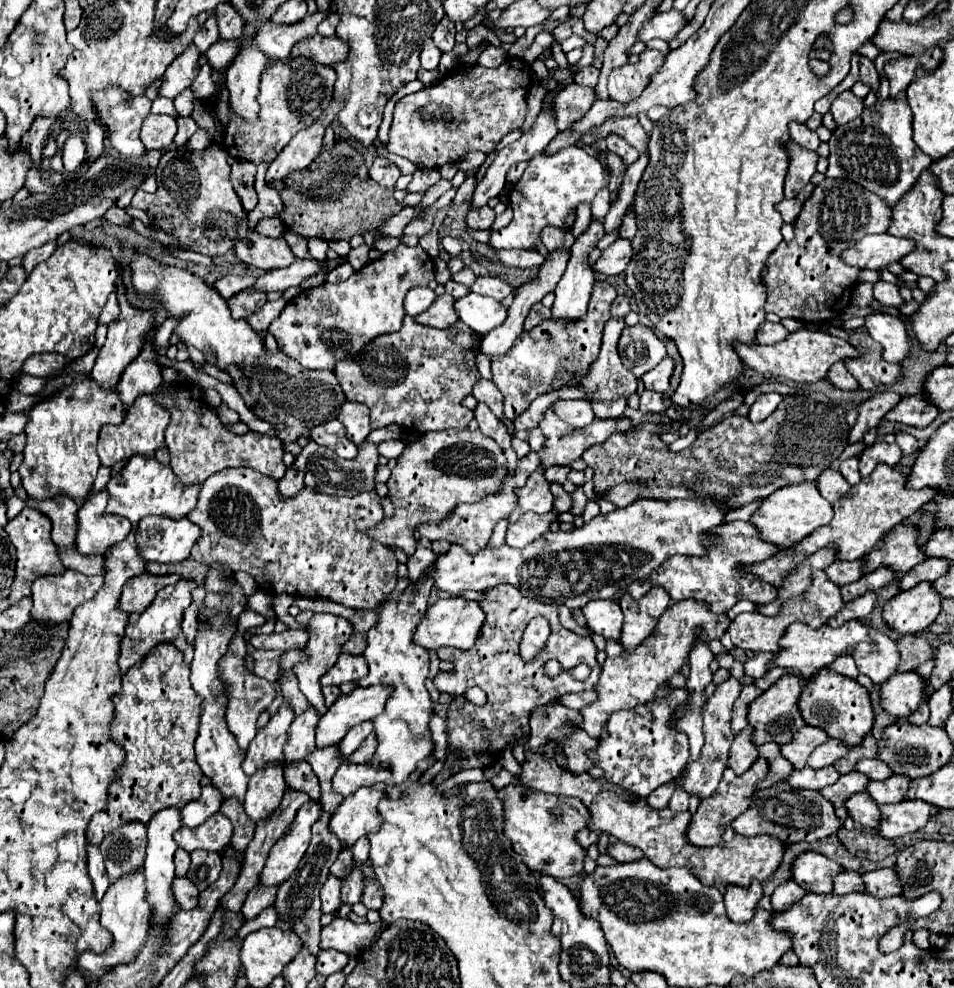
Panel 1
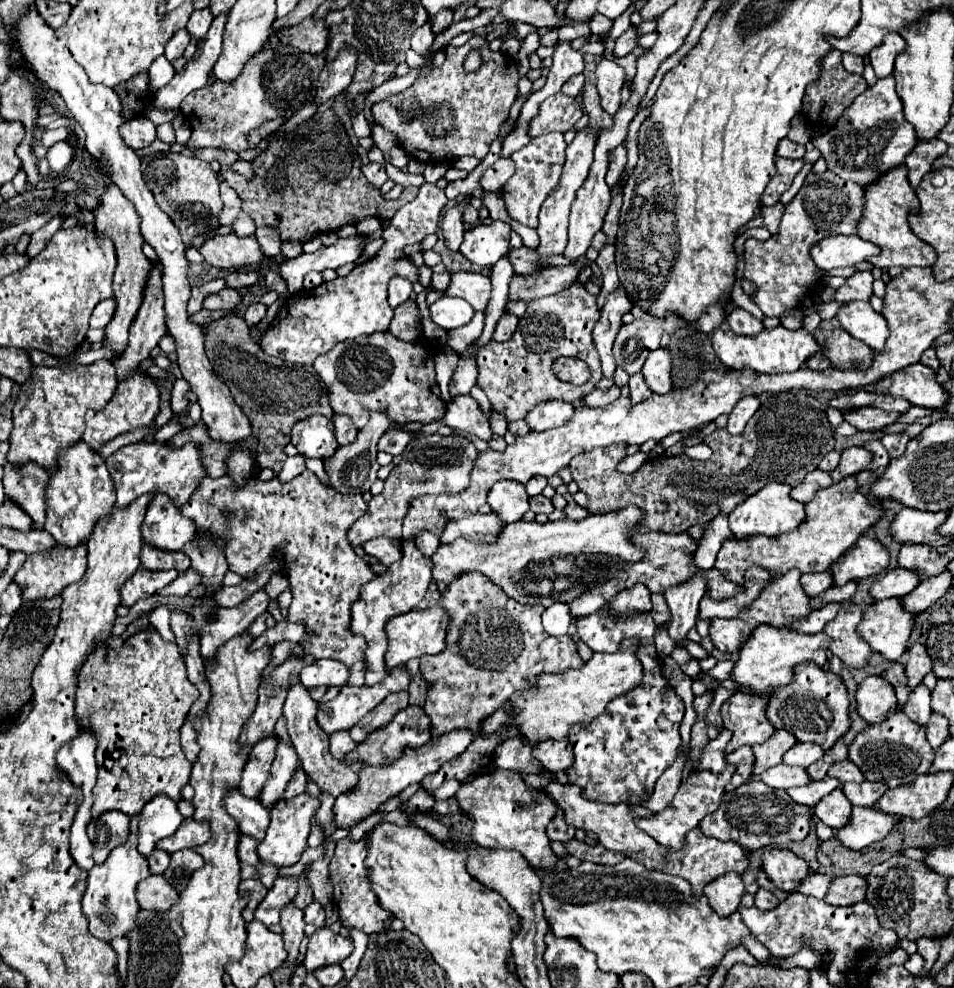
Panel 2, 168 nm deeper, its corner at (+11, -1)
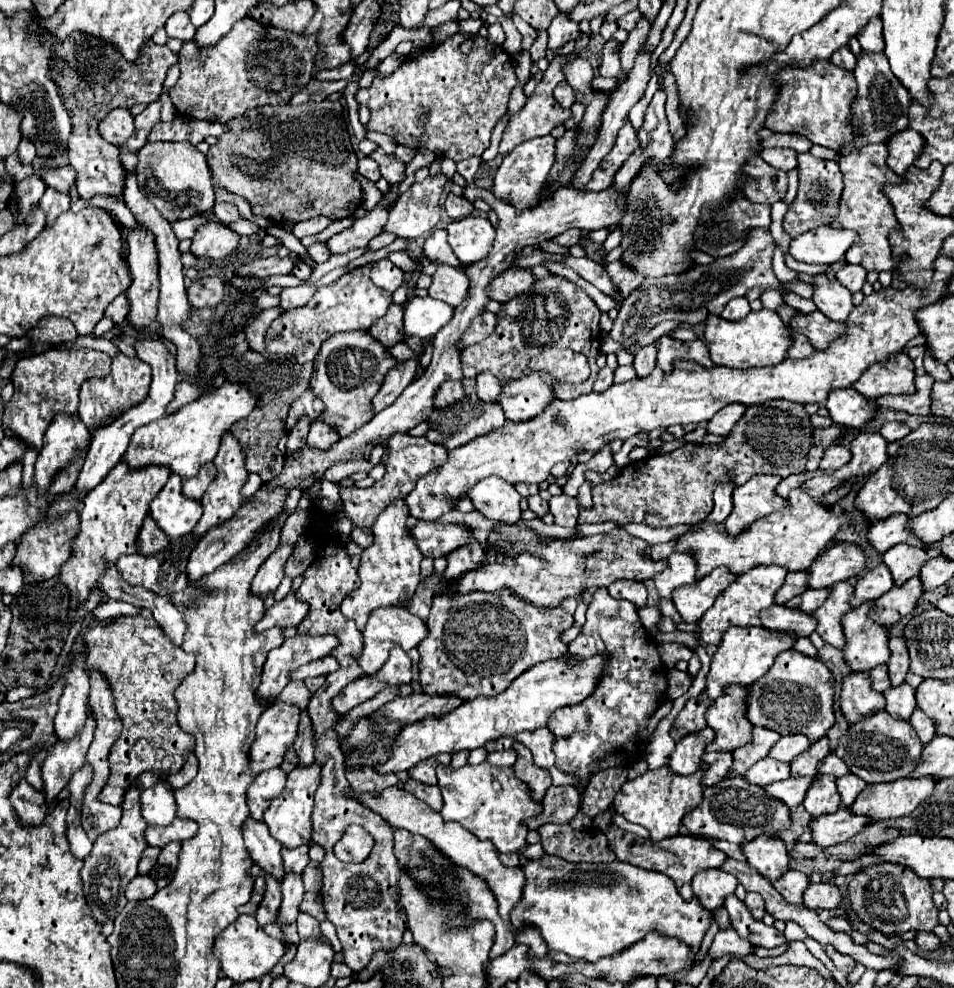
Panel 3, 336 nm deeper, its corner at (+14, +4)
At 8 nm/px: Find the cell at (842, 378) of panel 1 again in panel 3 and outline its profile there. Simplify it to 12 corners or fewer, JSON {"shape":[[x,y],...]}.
{"shape":[[794,334],[790,358],[810,358],[816,354],[808,338]]}

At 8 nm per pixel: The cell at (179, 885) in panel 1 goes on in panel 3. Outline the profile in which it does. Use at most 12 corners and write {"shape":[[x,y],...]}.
{"shape":[[138,874],[126,888],[128,900],[146,900],[158,890],[150,876]]}

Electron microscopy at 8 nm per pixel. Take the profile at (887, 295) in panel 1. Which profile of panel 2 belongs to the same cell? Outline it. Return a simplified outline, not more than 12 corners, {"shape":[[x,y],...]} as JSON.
{"shape":[[857,271],[835,291],[833,301],[873,295],[871,271]]}

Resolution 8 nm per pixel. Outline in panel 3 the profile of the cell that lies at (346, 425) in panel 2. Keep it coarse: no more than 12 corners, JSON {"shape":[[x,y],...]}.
{"shape":[[312,422],[308,446],[328,450],[338,440],[336,428]]}

